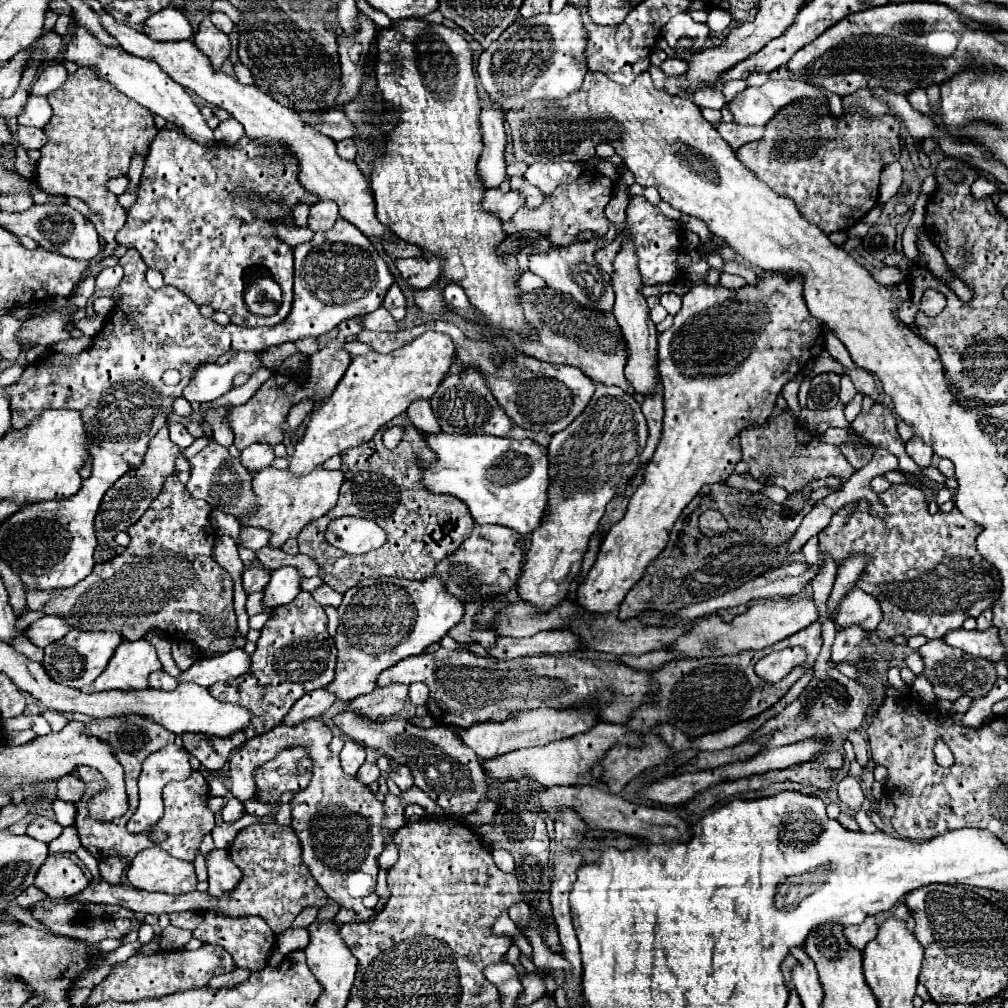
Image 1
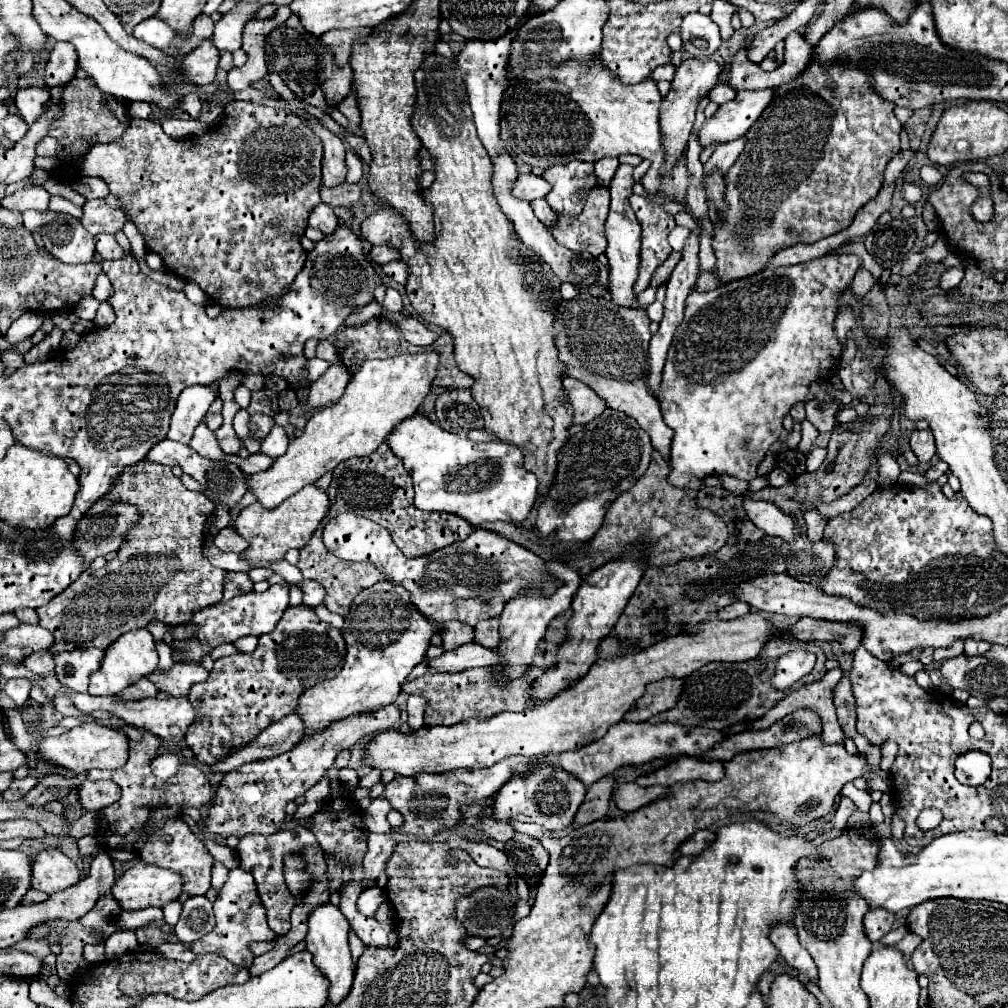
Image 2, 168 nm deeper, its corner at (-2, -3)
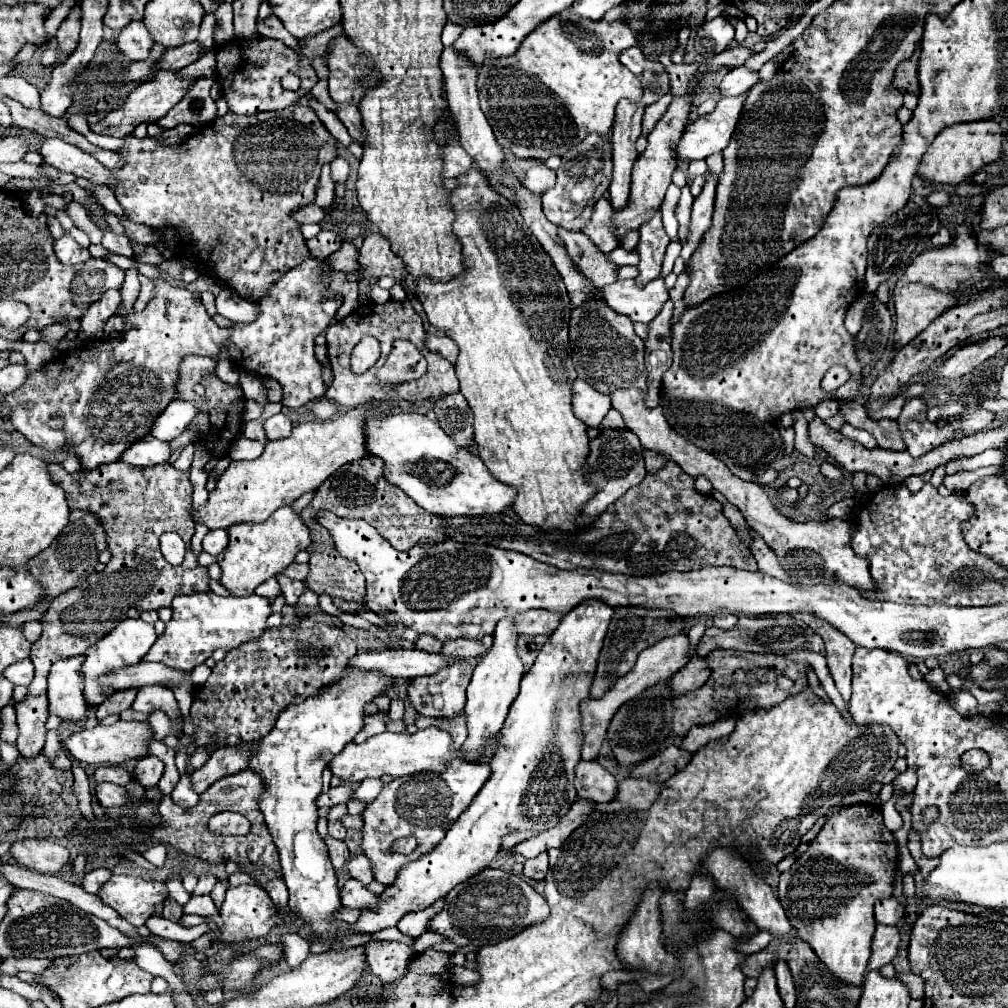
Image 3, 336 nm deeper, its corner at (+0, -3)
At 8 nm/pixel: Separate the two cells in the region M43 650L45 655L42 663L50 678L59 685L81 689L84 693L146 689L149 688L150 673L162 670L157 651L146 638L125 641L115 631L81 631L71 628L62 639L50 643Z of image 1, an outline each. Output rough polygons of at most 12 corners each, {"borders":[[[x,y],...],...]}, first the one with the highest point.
{"borders":[[[71,628],[43,648],[57,684],[81,689],[104,672],[115,631]],[[146,638],[122,641],[84,693],[149,688],[162,670]]]}

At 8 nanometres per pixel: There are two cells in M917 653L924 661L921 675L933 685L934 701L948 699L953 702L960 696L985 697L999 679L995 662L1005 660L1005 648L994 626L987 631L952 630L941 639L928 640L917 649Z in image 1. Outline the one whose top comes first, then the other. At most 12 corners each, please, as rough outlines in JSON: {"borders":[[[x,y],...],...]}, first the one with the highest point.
{"borders":[[[959,628],[941,638],[974,657],[1005,660],[997,628]],[[941,639],[917,649],[934,701],[985,697],[995,663]]]}

